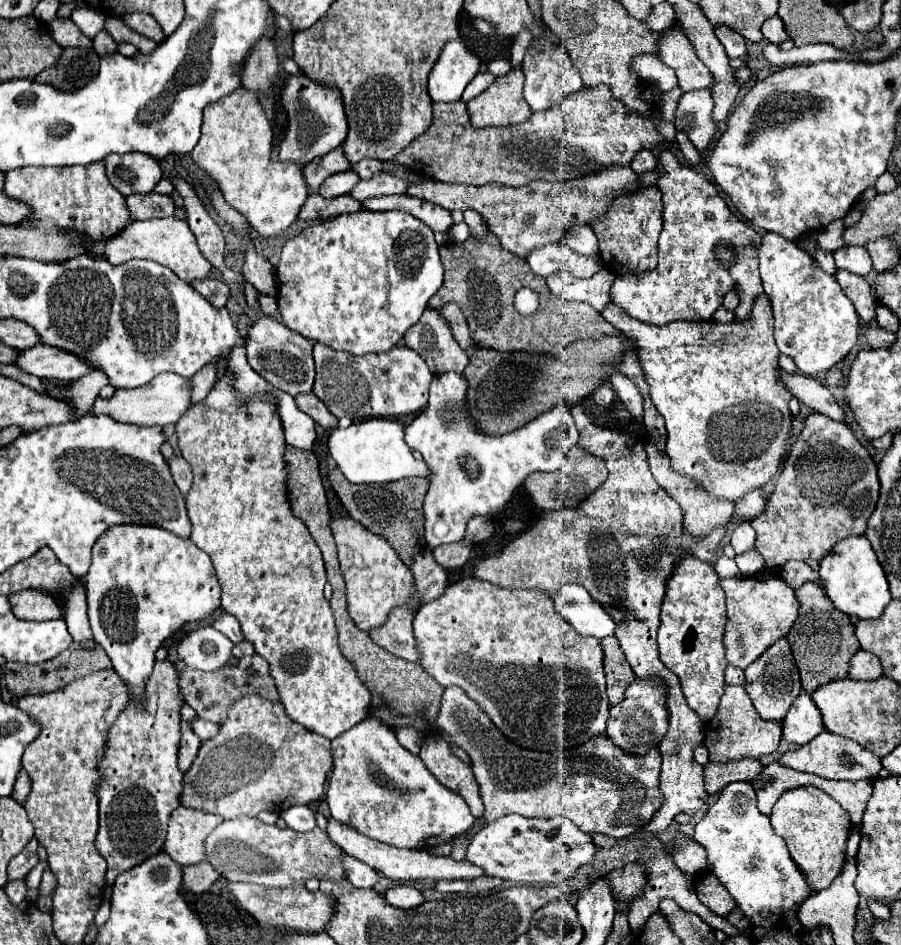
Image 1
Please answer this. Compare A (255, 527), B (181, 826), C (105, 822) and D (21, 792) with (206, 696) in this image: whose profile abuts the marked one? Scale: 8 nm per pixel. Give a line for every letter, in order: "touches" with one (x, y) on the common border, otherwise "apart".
A: touches (269, 674)
B: apart
C: touches (179, 684)
D: apart

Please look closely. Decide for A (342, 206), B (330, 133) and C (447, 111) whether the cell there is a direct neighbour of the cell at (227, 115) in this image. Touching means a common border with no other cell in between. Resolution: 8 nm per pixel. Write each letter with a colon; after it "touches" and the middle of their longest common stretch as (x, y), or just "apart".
A: touches (301, 205)
B: touches (289, 160)
C: apart

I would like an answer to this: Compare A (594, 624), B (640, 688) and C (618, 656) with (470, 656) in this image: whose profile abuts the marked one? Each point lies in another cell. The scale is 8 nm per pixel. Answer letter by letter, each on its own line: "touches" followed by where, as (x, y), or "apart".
A: touches (570, 623)
B: touches (606, 719)
C: touches (604, 673)

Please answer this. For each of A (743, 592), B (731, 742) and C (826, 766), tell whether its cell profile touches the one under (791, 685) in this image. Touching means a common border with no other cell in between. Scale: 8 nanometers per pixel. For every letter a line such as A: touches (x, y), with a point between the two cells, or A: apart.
A: touches (764, 651)
B: touches (756, 709)
C: apart

